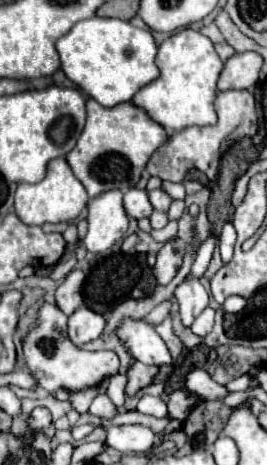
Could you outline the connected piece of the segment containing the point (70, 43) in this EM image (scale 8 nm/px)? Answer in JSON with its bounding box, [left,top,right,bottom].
[56,17,160,107]

